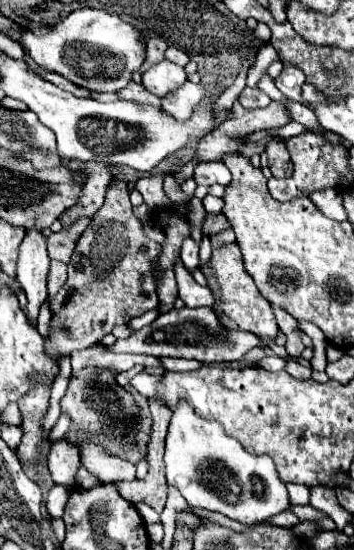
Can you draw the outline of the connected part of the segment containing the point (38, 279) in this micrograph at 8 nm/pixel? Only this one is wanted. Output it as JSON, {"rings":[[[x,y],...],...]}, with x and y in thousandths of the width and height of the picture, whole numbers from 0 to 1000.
{"rings":[[[82,416],[54,449],[48,507],[76,536],[71,576],[88,595],[105,595],[110,558],[133,544],[133,496],[138,496],[133,431],[121,427],[116,416]]]}

